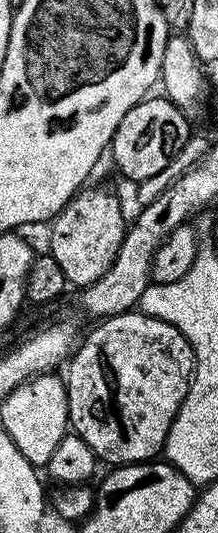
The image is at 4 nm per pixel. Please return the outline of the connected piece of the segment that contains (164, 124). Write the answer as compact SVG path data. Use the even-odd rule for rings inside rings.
M152 95L145 98L125 118L121 118L121 126L117 126L115 136L109 145L109 156L115 159L119 172L127 180L142 182L153 178L153 174L161 174L169 162L185 146L185 142L191 139L193 129L189 121L188 113L178 108L173 101L162 95Z

